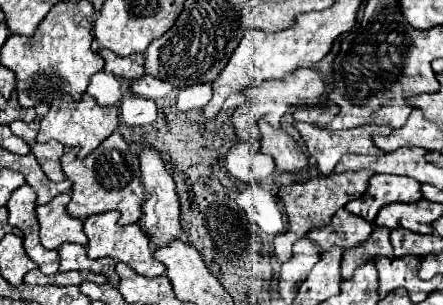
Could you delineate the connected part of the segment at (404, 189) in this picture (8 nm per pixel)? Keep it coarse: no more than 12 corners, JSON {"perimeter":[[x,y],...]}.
{"perimeter":[[373,175],[361,199],[345,209],[369,223],[383,205],[415,203],[419,183]]}

